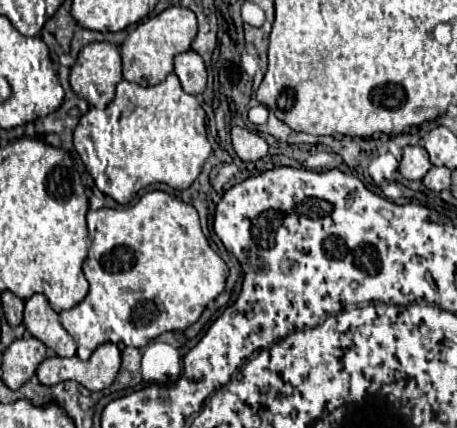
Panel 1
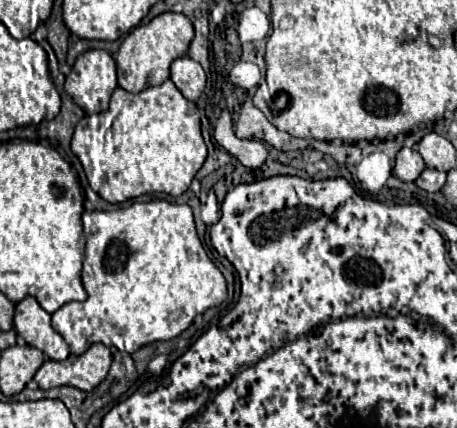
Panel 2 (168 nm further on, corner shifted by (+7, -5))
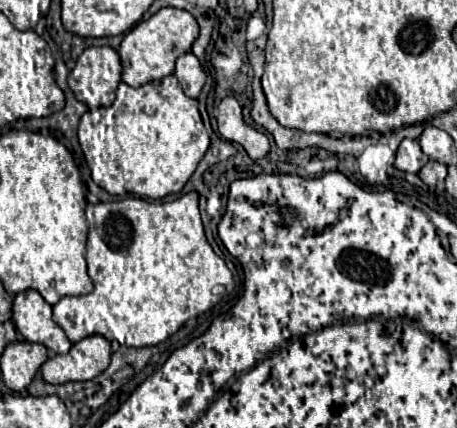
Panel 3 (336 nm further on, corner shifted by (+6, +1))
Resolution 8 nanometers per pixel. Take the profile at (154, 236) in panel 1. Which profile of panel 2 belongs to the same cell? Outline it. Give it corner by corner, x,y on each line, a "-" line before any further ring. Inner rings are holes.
150,200
150,202
134,202
126,208
118,208
112,212
86,212
82,216
84,222
84,236
86,236
86,252
84,252
84,268
82,268
82,284
86,286
88,298
84,302
68,302
64,304
60,310
56,310
52,314
52,328
66,340
66,344
70,346
70,352
74,356
84,354
94,342
102,342
107,347
115,347
121,352
136,352
138,348
152,344
152,342
160,342
160,340
172,340
174,336
182,334
194,320
196,314
202,314
204,310
218,306
224,302
226,298
226,280
222,276
222,272
214,266
214,262
208,258
208,254
204,252
204,247
198,234
196,234
196,226
194,226
194,218
192,218
192,210
188,204
176,204
176,202
166,202
166,200

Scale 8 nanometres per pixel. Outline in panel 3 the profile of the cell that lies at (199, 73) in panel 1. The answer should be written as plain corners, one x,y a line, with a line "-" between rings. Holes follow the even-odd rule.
187,52
183,56
177,58
177,66
175,66
175,78
179,80
183,92
189,96
189,98
197,98
203,84
205,84
205,72
197,60
197,56
193,52

